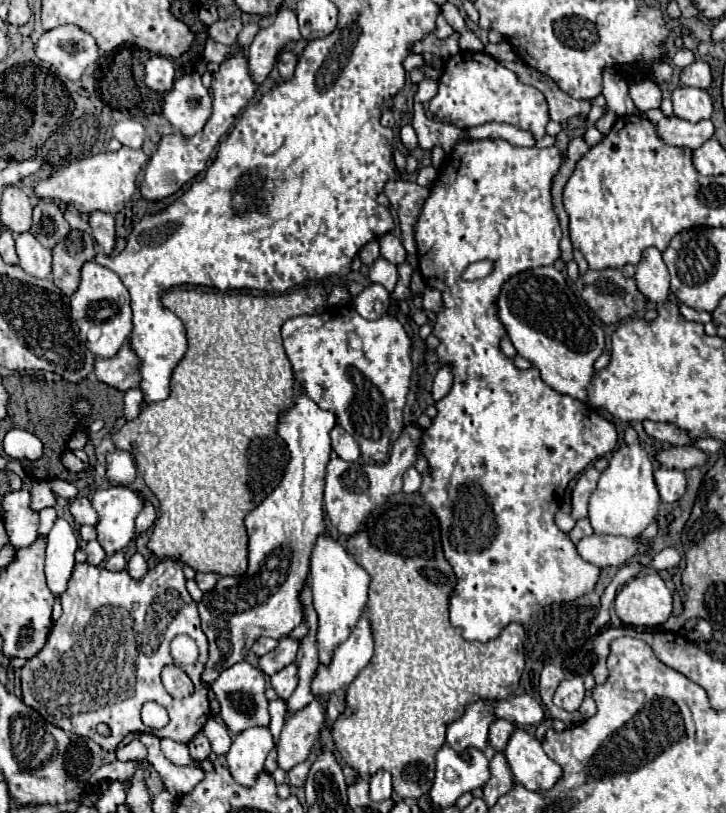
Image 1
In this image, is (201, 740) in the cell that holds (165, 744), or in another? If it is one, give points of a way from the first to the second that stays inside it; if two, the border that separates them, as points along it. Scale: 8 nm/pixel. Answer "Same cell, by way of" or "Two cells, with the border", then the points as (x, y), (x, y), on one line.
Two cells, with the border (187, 744), (190, 755), (201, 764)

